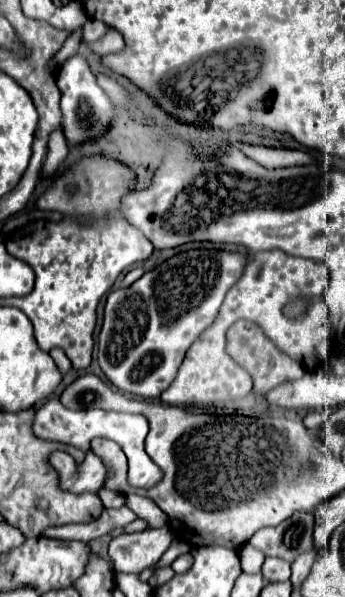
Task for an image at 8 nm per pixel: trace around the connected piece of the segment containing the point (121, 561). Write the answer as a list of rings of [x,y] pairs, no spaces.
[[[160,527],[160,529],[144,529],[138,533],[122,533],[118,537],[114,537],[110,541],[110,561],[114,565],[116,573],[140,573],[146,567],[154,567],[160,557],[164,555],[164,551],[170,547],[172,543],[172,531],[168,527]]]

